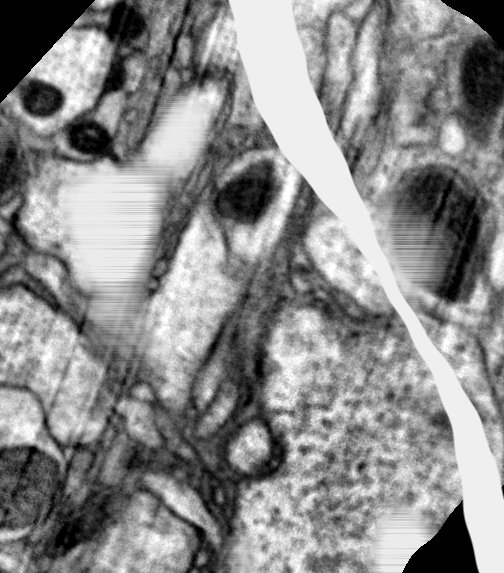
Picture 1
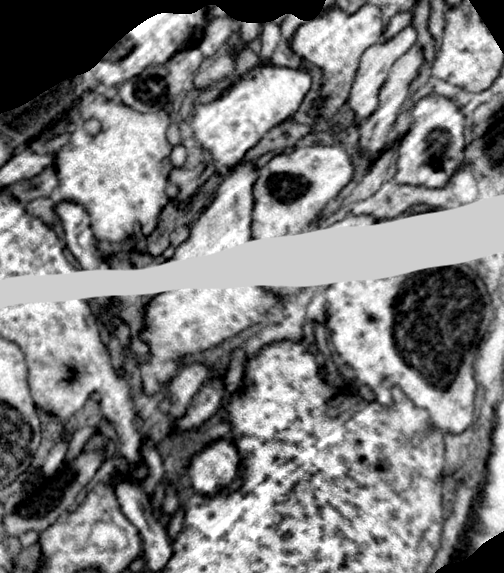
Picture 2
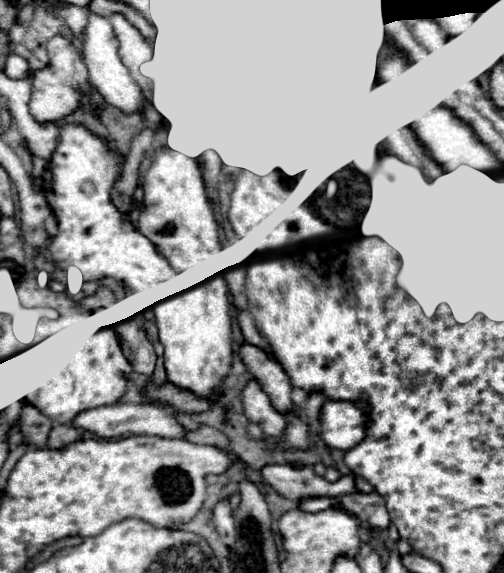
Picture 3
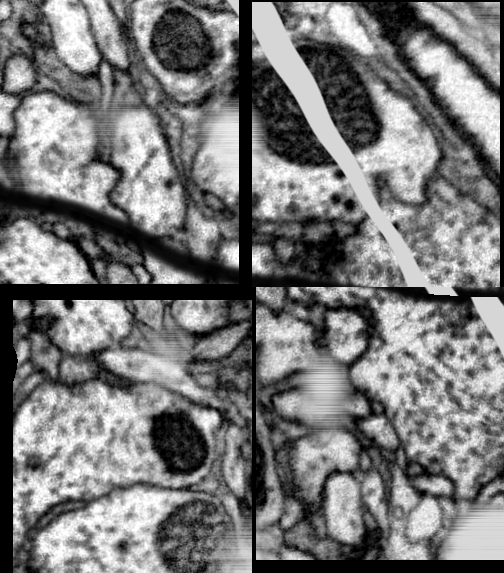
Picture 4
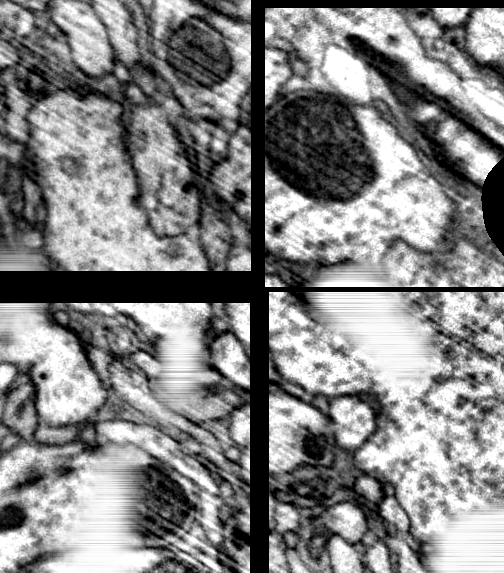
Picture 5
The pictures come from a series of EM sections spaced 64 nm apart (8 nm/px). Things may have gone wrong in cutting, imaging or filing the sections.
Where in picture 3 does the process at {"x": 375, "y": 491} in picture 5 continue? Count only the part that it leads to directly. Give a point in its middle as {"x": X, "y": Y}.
{"x": 295, "y": 483}

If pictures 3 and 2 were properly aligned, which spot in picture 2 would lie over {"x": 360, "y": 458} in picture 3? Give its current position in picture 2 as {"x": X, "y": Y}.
{"x": 198, "y": 512}

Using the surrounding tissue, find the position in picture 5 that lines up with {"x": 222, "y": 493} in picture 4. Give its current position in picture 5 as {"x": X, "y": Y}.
{"x": 201, "y": 553}

